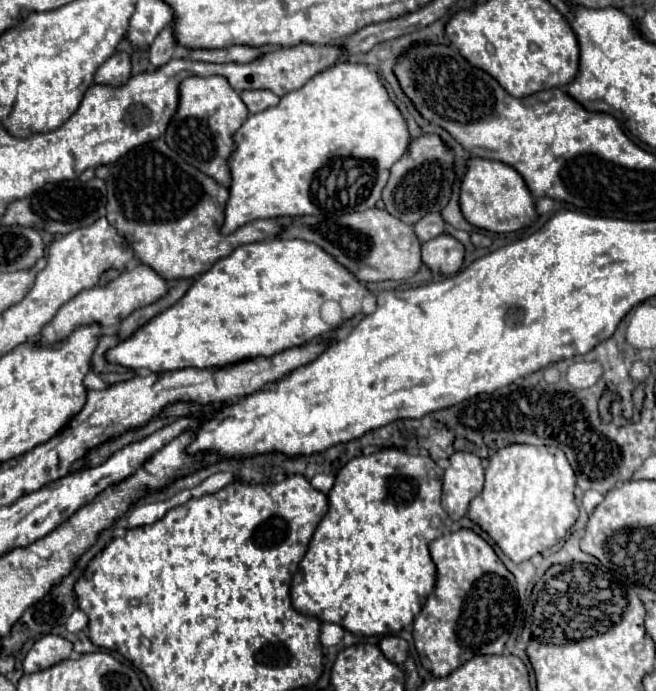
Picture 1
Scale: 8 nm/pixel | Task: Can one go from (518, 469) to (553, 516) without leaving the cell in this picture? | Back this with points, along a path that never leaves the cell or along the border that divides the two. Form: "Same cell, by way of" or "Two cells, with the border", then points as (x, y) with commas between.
Same cell, by way of (538, 493)

